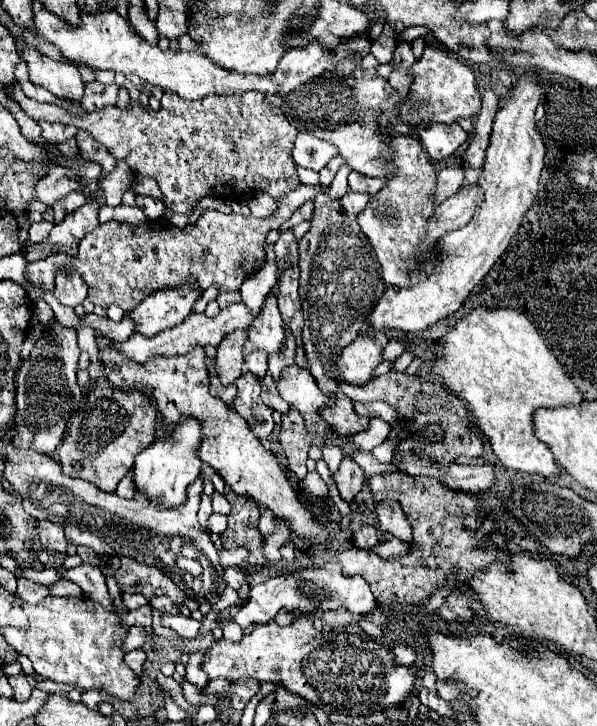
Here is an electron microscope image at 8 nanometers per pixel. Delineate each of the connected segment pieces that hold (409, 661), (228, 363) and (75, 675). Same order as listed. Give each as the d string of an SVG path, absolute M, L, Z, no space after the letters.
M396 646L394 648L394 664L404 664L404 666L412 666L416 660L416 652L408 646Z
M234 330L218 344L216 352L216 374L222 384L232 384L240 376L242 348L246 342L244 330Z
M46 596L40 604L22 604L30 618L28 630L6 628L6 642L18 652L30 658L34 670L54 682L78 686L82 690L106 690L118 700L134 700L140 686L140 678L128 666L124 666L124 628L116 612L104 610L100 604L86 596Z

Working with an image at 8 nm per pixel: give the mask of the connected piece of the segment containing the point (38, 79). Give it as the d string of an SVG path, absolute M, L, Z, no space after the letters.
M30 46L22 48L20 56L28 66L28 80L32 84L42 86L64 100L80 100L84 94L84 82L74 64L56 62Z

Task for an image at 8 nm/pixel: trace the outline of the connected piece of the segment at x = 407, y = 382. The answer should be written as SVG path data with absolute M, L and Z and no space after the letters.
M388 372L384 376L368 380L364 386L354 386L344 380L340 380L338 384L350 400L384 400L406 420L410 420L408 428L412 428L412 432L408 440L400 444L400 452L428 456L438 462L454 462L458 456L482 456L484 440L472 432L472 424L468 420L468 404L464 404L464 400L456 400L456 396L452 396L452 392L448 392L446 388L440 388L440 384L422 380L420 376L406 376L402 372Z

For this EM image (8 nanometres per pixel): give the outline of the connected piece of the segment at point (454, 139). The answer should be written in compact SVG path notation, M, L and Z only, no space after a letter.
M432 124L428 130L418 130L418 136L432 160L442 160L466 142L468 134L458 124Z

